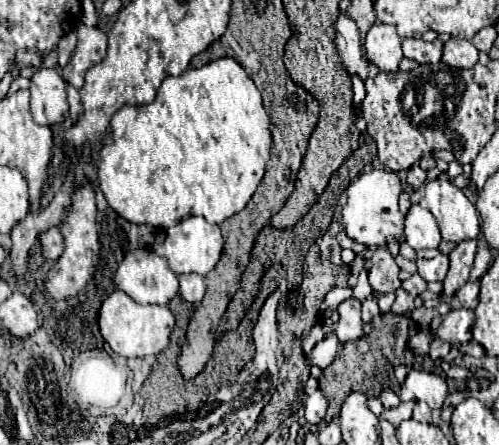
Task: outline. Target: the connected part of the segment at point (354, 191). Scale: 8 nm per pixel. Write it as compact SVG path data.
M371 169L357 177L349 189L349 201L343 207L343 225L349 239L365 245L365 247L379 247L383 243L389 243L391 239L403 239L403 217L397 207L399 193L403 191L401 179L393 171L383 169Z

